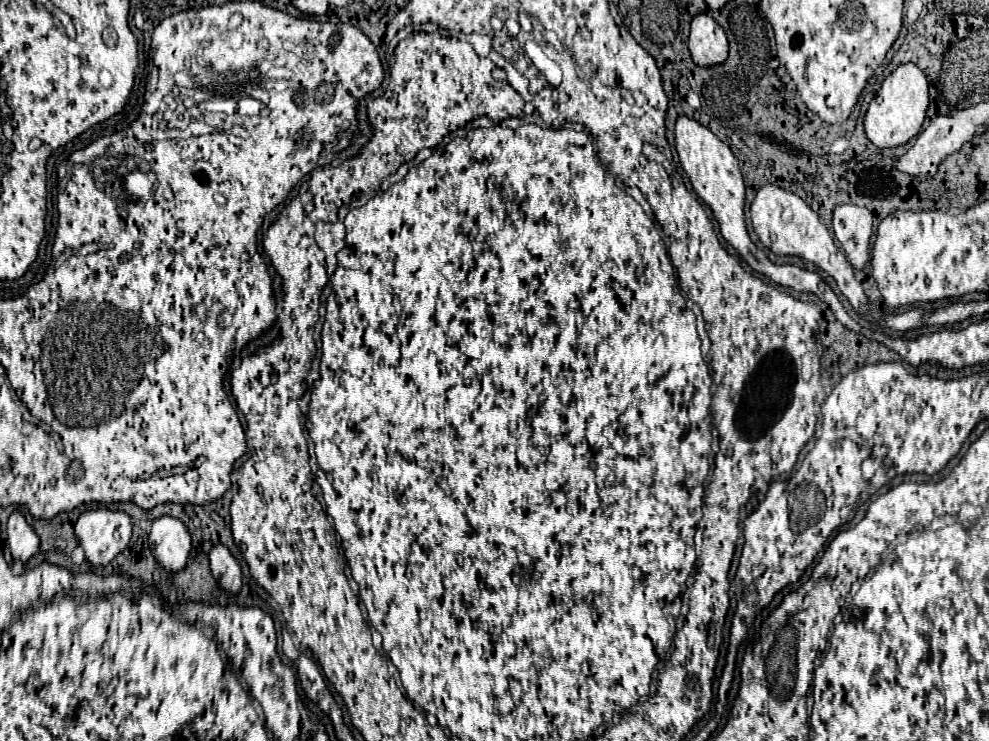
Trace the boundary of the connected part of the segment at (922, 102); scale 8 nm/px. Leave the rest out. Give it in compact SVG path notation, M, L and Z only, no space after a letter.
M906 63L894 69L882 83L878 91L880 103L870 103L864 115L864 129L868 139L878 147L898 147L910 141L922 127L928 109L928 79L914 65Z

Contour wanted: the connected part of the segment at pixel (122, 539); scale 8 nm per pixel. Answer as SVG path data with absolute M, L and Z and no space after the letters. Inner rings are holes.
M94 509L80 515L74 525L74 533L86 553L86 559L100 567L108 565L128 547L132 537L132 521L124 511Z

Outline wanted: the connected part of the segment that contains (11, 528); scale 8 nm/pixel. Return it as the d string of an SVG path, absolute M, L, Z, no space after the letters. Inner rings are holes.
M14 511L10 515L6 531L8 531L8 547L10 547L14 559L20 559L22 563L26 563L32 555L38 553L40 537L26 523L26 519L24 519L24 515L20 511Z

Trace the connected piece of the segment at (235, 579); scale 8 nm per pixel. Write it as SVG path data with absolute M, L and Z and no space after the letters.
M216 545L210 551L210 569L214 579L232 595L238 595L242 589L242 569L234 555L224 545Z

